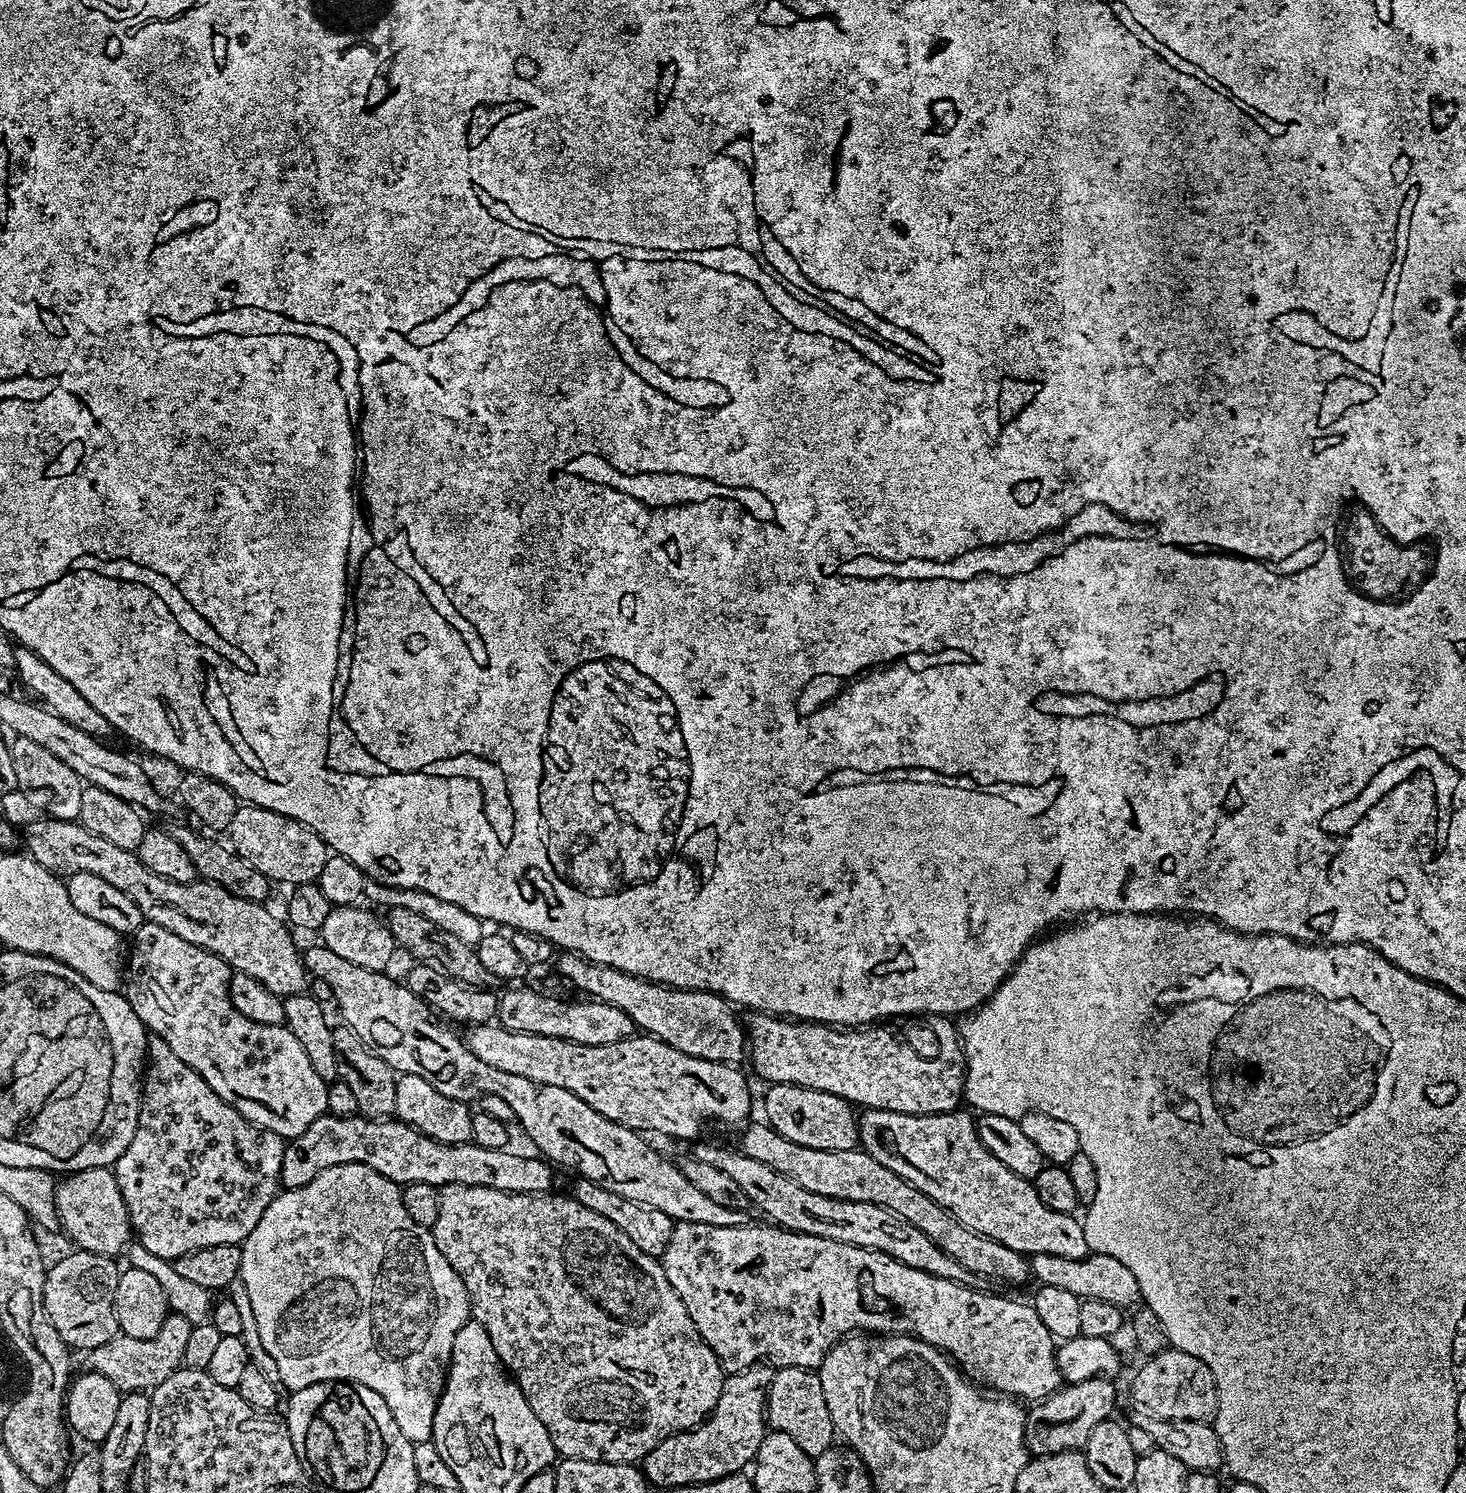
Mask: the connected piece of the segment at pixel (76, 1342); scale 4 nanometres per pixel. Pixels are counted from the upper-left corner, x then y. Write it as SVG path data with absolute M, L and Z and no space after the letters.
M72 1250L69 1256L64 1256L56 1265L49 1267L44 1273L44 1313L48 1316L50 1326L54 1326L54 1330L58 1330L58 1338L62 1338L62 1342L68 1345L69 1349L84 1348L83 1350L91 1350L102 1346L102 1342L110 1342L112 1336L117 1335L118 1329L116 1326L116 1315L114 1314L114 1290L118 1286L118 1278L120 1277L121 1269L116 1268L117 1261L110 1256L102 1256L93 1252L83 1250Z

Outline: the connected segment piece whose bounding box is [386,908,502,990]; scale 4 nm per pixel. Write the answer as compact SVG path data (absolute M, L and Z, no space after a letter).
M390 908L386 912L386 923L389 930L392 931L392 936L396 939L397 945L403 951L405 948L413 956L411 958L413 961L428 964L442 974L466 982L470 986L493 990L501 987L501 980L494 974L490 974L490 970L486 970L486 966L482 966L482 961L478 959L478 954L473 945L439 929L438 926L428 922L423 916L414 914L411 910Z

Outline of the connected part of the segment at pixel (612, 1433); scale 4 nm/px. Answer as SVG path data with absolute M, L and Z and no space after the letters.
M445 1184L439 1189L437 1220L430 1227L434 1242L450 1262L450 1266L458 1274L462 1286L468 1295L468 1310L473 1321L482 1326L482 1330L490 1336L490 1342L496 1351L505 1372L516 1381L530 1410L542 1422L550 1442L556 1447L561 1457L573 1460L597 1460L611 1464L636 1464L643 1461L654 1446L665 1436L674 1432L686 1432L703 1424L712 1415L718 1402L718 1394L722 1394L726 1374L720 1369L720 1360L714 1350L698 1334L686 1306L682 1306L682 1298L670 1286L659 1259L634 1246L614 1222L602 1218L602 1214L594 1214L594 1210L586 1210L571 1195L556 1196L542 1192L507 1192L494 1190L490 1186L462 1186L461 1184Z

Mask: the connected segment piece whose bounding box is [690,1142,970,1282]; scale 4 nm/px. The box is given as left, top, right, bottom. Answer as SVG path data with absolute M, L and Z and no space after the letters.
M696 1142L691 1145L691 1159L698 1162L707 1162L710 1166L718 1166L718 1170L724 1171L738 1187L742 1194L746 1194L749 1205L760 1212L765 1212L767 1219L773 1225L786 1228L789 1232L805 1232L822 1238L830 1238L838 1242L846 1242L863 1248L873 1248L879 1252L890 1254L898 1262L906 1266L914 1266L916 1270L929 1272L947 1280L958 1280L961 1282L969 1279L970 1273L963 1268L954 1258L950 1258L918 1226L903 1220L901 1216L870 1202L850 1202L830 1198L826 1194L814 1194L814 1190L806 1190L798 1186L786 1174L778 1174L778 1170L770 1170L766 1162L758 1162L758 1158L745 1156L743 1152L732 1148L719 1148L716 1144L700 1144Z

